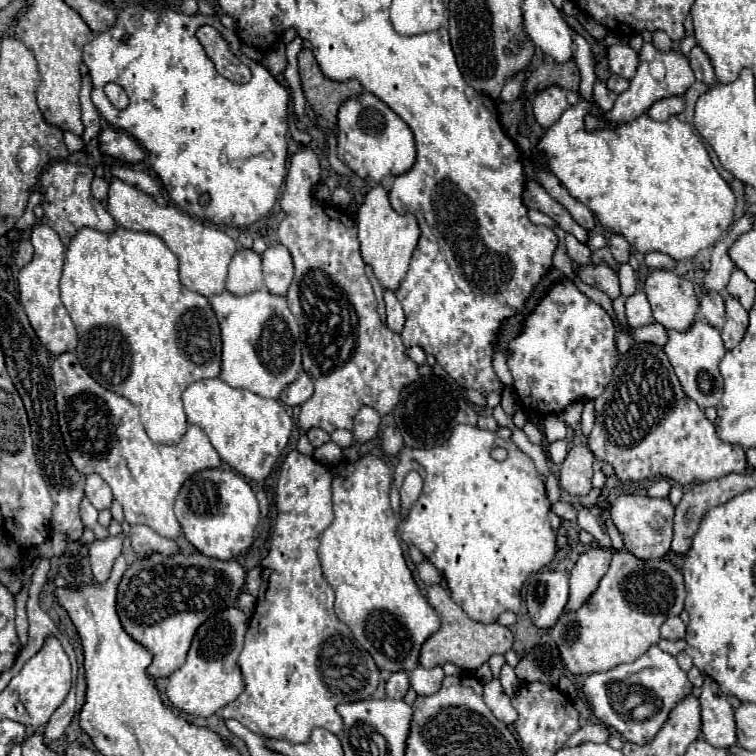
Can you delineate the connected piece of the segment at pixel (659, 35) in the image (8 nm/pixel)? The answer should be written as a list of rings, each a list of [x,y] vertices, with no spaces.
[[[653,32],[653,46],[659,50],[659,52],[669,52],[673,48],[673,42],[671,38],[665,34],[665,32]]]

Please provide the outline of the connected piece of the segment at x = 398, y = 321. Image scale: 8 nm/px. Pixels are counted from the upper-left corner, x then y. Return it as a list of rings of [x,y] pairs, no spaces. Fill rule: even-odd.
[[[385,290],[385,304],[387,304],[387,326],[395,332],[401,332],[405,326],[405,312],[391,290]]]

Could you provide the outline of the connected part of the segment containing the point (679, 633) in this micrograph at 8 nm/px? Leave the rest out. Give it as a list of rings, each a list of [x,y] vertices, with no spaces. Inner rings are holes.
[[[679,616],[669,618],[663,626],[661,626],[661,638],[665,640],[681,640],[685,636],[685,624]]]

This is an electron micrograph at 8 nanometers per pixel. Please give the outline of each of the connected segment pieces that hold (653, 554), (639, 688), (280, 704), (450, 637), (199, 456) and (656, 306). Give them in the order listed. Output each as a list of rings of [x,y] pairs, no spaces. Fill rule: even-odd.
[[[619,496],[611,504],[611,516],[619,528],[625,548],[641,560],[663,558],[669,552],[673,536],[673,506],[667,498],[647,498],[647,496]]]
[[[651,646],[631,664],[619,664],[609,672],[591,674],[583,684],[583,694],[593,708],[593,714],[609,728],[615,728],[625,740],[635,744],[651,742],[667,722],[671,708],[675,708],[691,692],[693,684],[679,668],[675,656],[663,652],[659,646]],[[633,708],[649,708],[649,714],[645,718],[637,716],[637,710],[633,712]]]
[[[297,450],[289,452],[281,466],[277,482],[275,532],[271,536],[271,550],[261,562],[262,584],[256,600],[255,614],[250,618],[245,646],[239,656],[245,690],[235,702],[229,702],[223,708],[223,718],[235,718],[263,738],[287,740],[291,744],[309,742],[313,728],[325,728],[333,734],[339,734],[343,728],[343,720],[335,710],[337,704],[369,698],[381,678],[381,672],[375,666],[371,654],[361,648],[361,644],[357,644],[351,630],[335,616],[335,592],[321,574],[317,548],[321,532],[333,522],[331,482],[333,474],[327,466],[311,456],[299,454]]]
[[[439,584],[427,588],[427,600],[437,610],[437,614],[441,618],[441,628],[421,648],[419,664],[423,668],[435,668],[435,666],[443,666],[443,664],[451,662],[451,664],[455,664],[455,666],[459,666],[463,670],[477,670],[493,654],[505,654],[507,650],[511,650],[511,646],[513,646],[513,632],[507,626],[501,626],[497,622],[481,624],[481,622],[471,620],[463,612],[463,608],[453,602],[449,592],[445,588],[441,588]]]
[[[75,352],[59,354],[51,364],[51,374],[53,374],[53,382],[55,382],[55,400],[57,400],[57,412],[59,412],[59,426],[61,426],[63,440],[65,440],[65,446],[69,450],[69,458],[71,458],[73,466],[81,474],[93,474],[93,472],[99,474],[111,486],[113,496],[115,496],[115,500],[121,502],[123,512],[125,512],[125,520],[129,524],[147,524],[157,534],[161,534],[165,538],[177,538],[181,534],[181,526],[179,526],[179,522],[173,514],[173,504],[175,504],[175,498],[177,498],[183,482],[189,476],[193,476],[193,472],[221,466],[221,456],[211,446],[207,434],[199,426],[189,424],[187,434],[175,446],[165,446],[165,444],[151,442],[151,438],[143,430],[137,408],[127,398],[99,386],[83,370],[83,366],[79,364]]]
[[[655,270],[645,282],[653,316],[665,328],[687,332],[699,310],[699,296],[689,280],[671,270]]]

